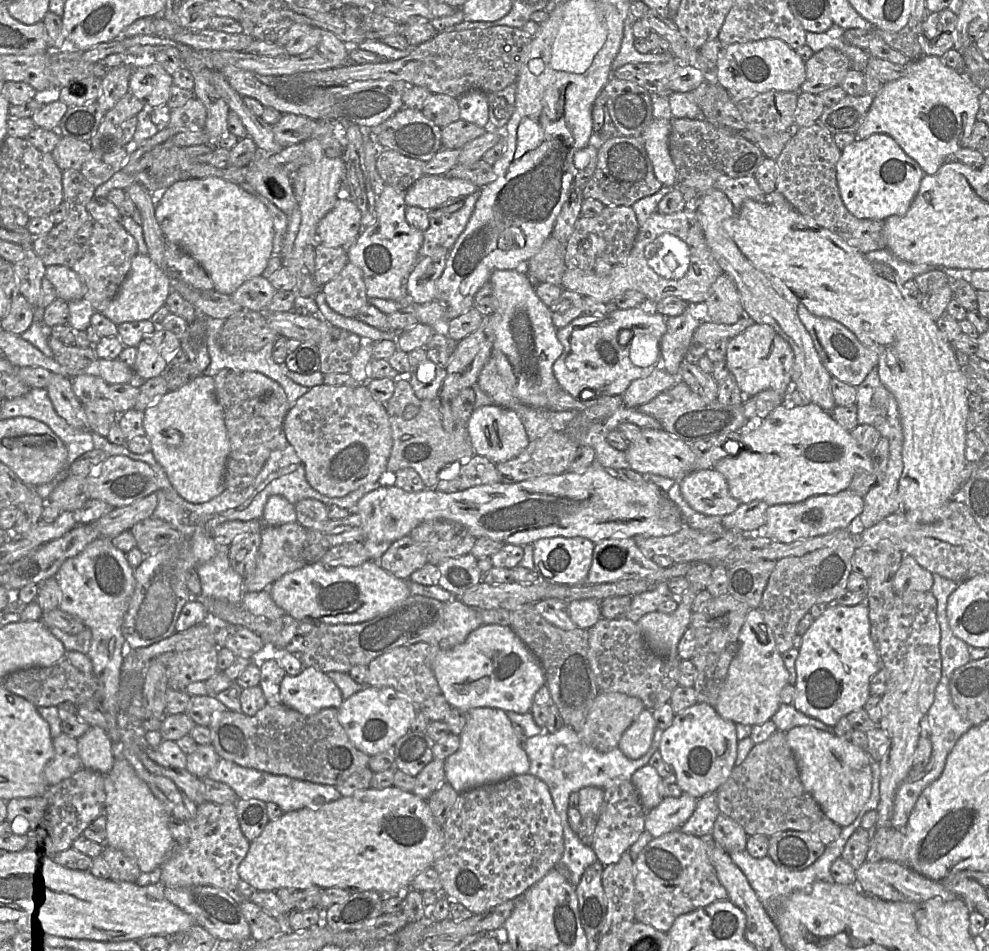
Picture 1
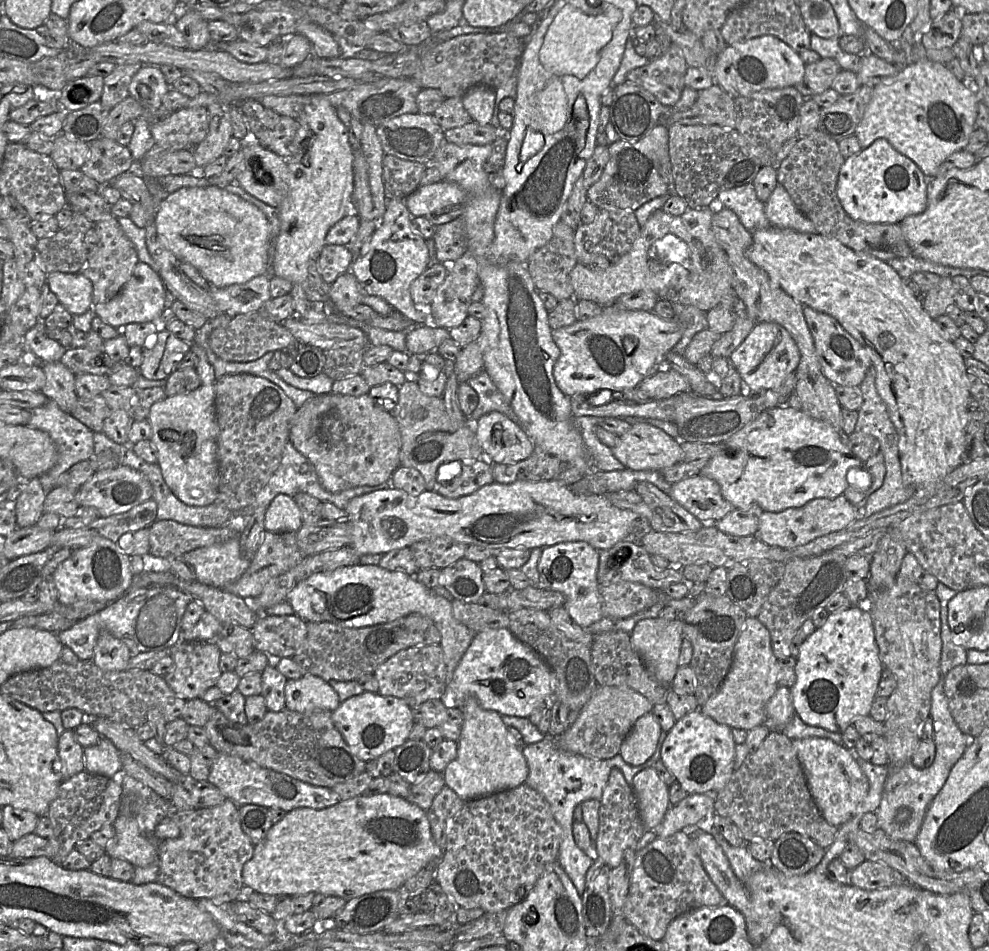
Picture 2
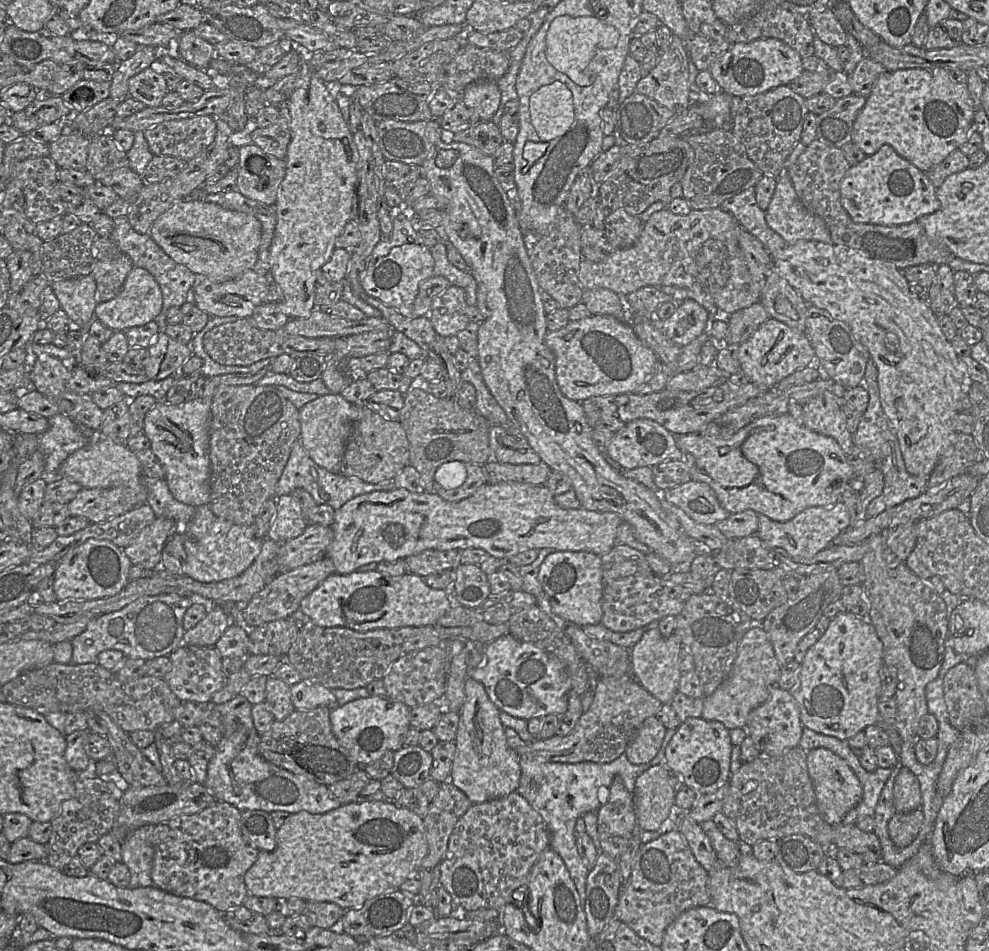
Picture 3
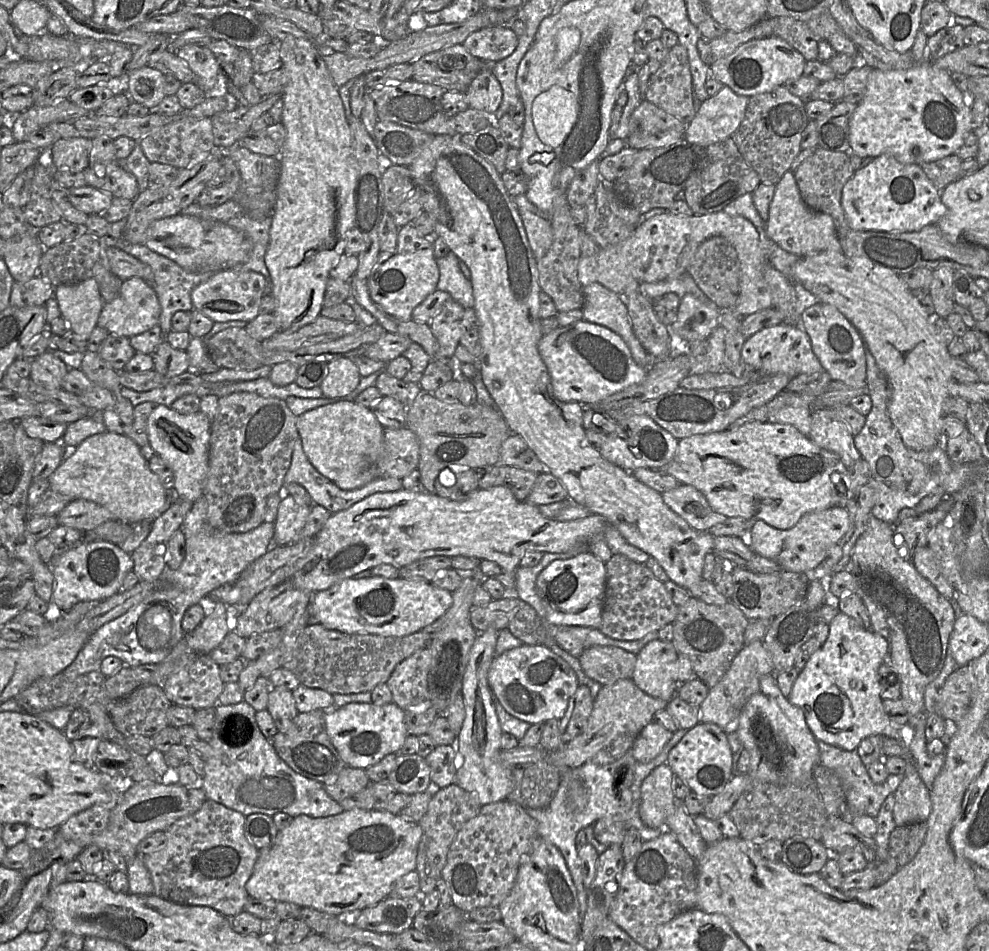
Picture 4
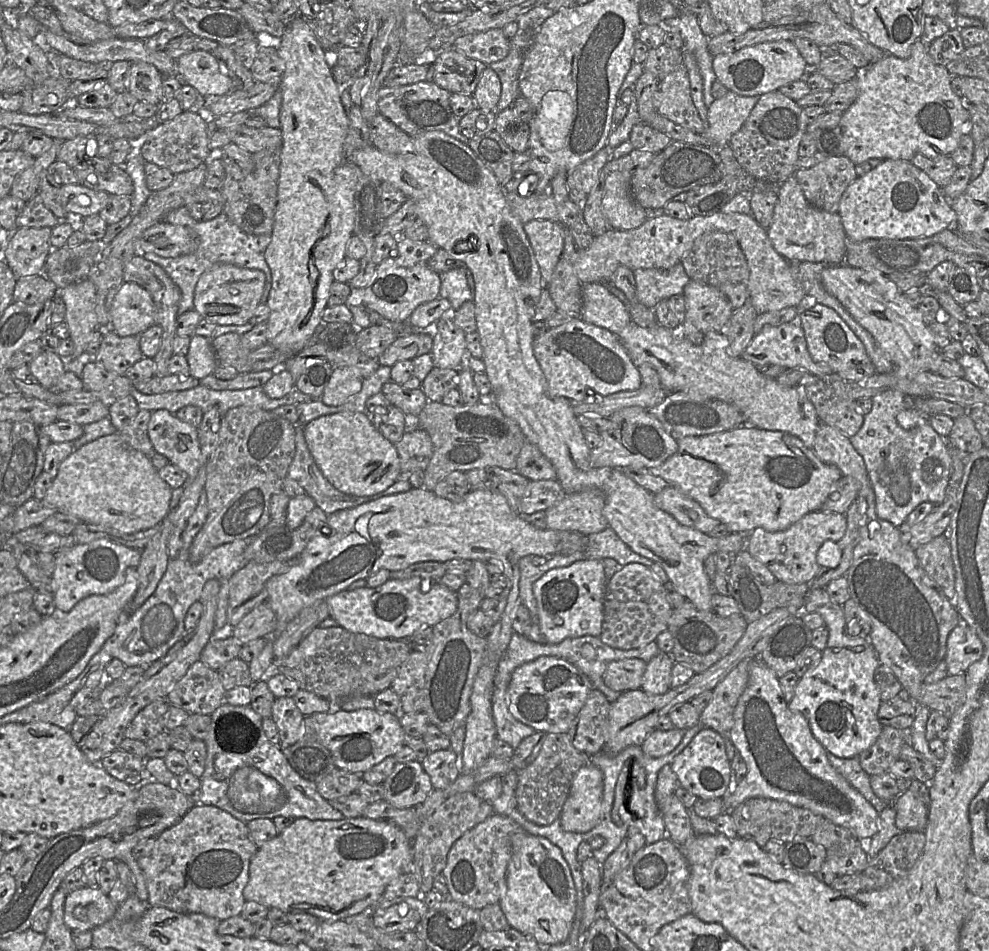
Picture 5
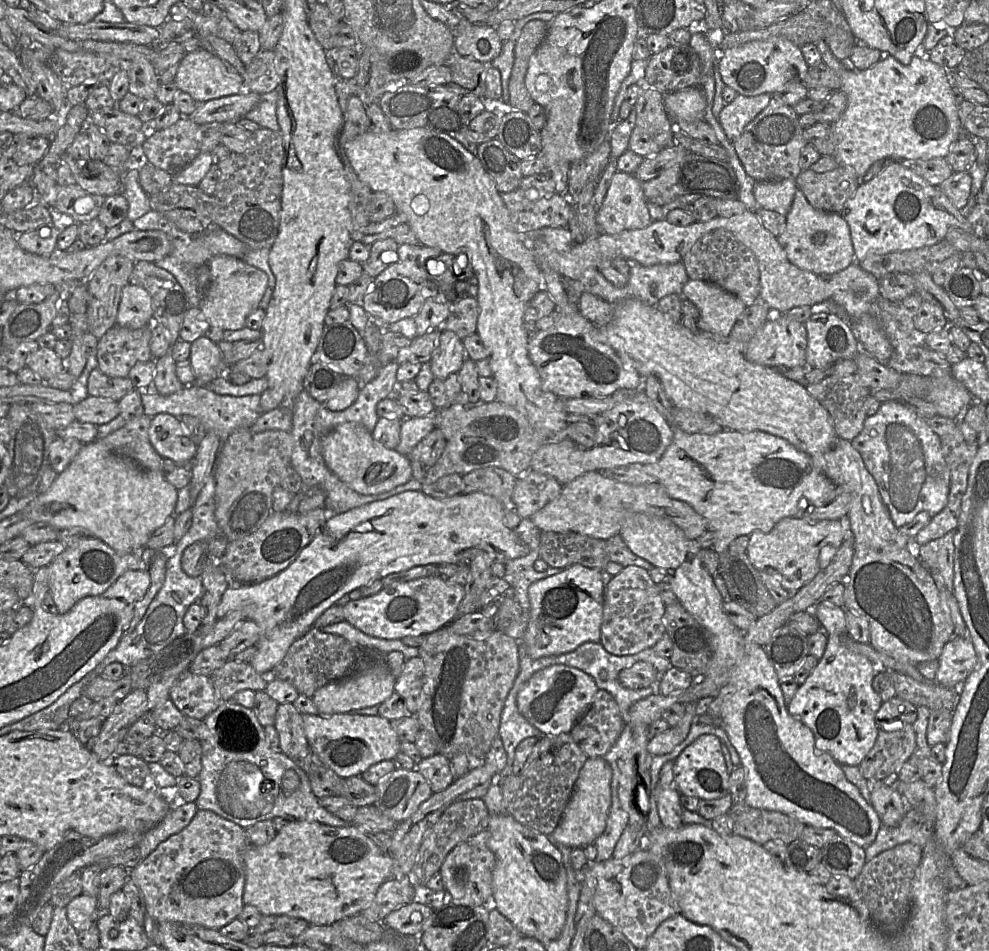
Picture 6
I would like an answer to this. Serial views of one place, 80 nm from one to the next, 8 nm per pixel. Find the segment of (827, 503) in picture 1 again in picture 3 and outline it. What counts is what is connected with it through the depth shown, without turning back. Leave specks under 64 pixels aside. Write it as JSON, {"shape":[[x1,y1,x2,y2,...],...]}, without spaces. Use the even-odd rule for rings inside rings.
{"shape":[[842,501,832,506,809,507,792,519,778,522,764,514,758,514,759,526,755,533,764,545,771,548,782,548,791,557,811,558,819,551,833,544,833,540,850,525,847,507]]}

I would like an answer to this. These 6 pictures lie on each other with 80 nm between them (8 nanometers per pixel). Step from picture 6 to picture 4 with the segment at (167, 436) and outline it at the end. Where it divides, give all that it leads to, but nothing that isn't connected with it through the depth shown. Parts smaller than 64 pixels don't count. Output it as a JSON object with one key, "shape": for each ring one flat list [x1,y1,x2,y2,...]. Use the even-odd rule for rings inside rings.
{"shape":[[156,405,148,418,149,444,156,455,171,468,174,474,173,491,177,499,194,503,203,496,204,482,208,472,211,427,212,423,202,411,179,414,165,405]]}

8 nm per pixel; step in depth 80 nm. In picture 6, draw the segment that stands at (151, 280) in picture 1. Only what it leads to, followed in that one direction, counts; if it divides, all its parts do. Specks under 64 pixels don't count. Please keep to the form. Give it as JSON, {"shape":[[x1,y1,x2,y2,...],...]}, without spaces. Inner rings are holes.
{"shape":[[127,284,122,289,116,324,129,329,139,329,153,320,153,303,142,287]]}

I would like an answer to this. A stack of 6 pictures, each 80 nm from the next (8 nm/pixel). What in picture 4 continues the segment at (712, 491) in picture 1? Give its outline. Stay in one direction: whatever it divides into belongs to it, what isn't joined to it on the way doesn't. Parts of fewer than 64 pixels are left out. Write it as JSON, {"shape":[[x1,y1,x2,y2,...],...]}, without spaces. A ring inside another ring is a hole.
{"shape":[[680,484,661,495,665,504,695,530,709,531,727,519,725,515,714,511,705,496,691,485]]}

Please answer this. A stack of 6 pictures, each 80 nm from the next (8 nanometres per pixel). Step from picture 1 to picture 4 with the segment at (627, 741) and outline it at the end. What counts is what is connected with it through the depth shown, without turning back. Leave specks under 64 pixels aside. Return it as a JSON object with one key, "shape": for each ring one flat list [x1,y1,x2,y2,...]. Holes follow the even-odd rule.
{"shape":[[651,721,642,729,630,749,634,759,640,763,650,762,661,753,672,736,673,732]]}

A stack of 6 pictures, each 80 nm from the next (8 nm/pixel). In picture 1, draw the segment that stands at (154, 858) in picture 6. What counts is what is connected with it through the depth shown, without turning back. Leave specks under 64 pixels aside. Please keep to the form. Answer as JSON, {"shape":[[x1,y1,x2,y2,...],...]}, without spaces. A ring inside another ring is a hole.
{"shape":[[204,802,198,805,195,817,186,823,190,838,185,845,176,845,162,865,161,883,171,888,213,886,237,892,240,883,238,867,249,851,250,842,241,831,236,803]]}

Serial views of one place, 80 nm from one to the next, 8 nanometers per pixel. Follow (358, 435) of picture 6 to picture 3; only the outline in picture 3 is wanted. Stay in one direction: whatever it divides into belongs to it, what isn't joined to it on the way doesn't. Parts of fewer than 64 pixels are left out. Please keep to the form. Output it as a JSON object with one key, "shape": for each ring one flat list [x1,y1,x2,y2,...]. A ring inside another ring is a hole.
{"shape":[[340,394,319,396,299,410,299,439,310,458,321,468,340,473,346,442,353,423,360,418,360,408]]}

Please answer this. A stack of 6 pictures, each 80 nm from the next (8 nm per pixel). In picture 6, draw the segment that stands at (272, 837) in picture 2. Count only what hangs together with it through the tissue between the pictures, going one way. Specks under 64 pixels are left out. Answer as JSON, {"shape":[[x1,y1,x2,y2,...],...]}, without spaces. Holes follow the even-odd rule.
{"shape":[[293,821,278,831,276,836,267,844,262,846,249,846,245,851,244,863,246,880,243,891,243,902,245,905,255,906,263,915,286,915,303,918,311,925,331,925,342,919,357,915,372,902,380,886,392,877,392,834,393,832,365,832,354,824,349,824,344,827,333,827,319,822]]}

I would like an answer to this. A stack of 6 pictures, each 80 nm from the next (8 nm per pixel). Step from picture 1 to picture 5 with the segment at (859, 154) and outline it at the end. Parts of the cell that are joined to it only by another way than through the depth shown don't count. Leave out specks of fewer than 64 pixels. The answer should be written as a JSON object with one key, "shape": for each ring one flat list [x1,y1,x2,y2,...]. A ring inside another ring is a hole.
{"shape":[[883,160,878,166,857,177,843,193,839,215,848,238,863,241,874,238,913,239,930,237,956,227,957,215,942,189,921,169,908,160]]}

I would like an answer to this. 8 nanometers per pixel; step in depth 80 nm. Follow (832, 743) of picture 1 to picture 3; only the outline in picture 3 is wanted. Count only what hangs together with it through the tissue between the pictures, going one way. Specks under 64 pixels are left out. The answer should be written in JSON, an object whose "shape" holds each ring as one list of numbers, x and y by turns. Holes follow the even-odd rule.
{"shape":[[815,748,807,753,807,766,821,817,829,825,840,825,847,813,861,800,861,783,848,763,826,748]]}

